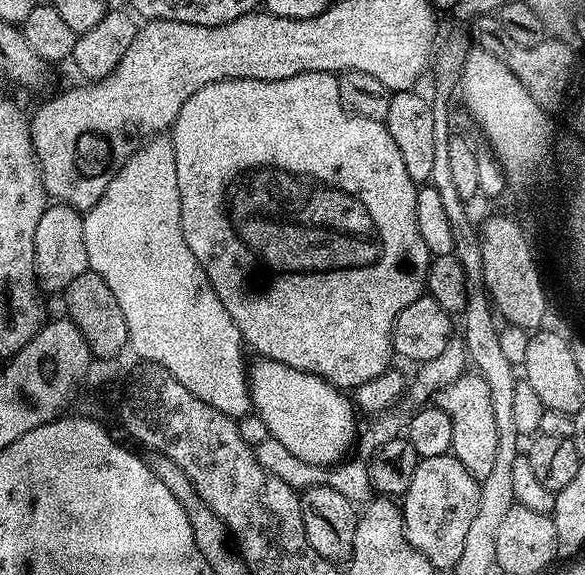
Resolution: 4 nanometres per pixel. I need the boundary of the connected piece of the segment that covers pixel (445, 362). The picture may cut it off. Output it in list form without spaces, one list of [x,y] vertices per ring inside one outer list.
[[[459,336],[451,337],[449,344],[445,344],[445,349],[441,351],[441,356],[436,356],[435,359],[428,362],[418,363],[416,370],[419,371],[415,374],[415,383],[412,386],[410,383],[398,409],[388,413],[382,420],[372,421],[375,423],[365,429],[364,432],[362,429],[362,432],[358,435],[353,454],[356,454],[359,458],[348,457],[338,464],[314,466],[305,460],[301,460],[301,456],[293,456],[293,452],[289,452],[289,448],[285,448],[285,444],[281,444],[281,440],[271,437],[262,444],[253,447],[257,456],[257,464],[261,464],[261,468],[265,468],[265,472],[273,472],[273,476],[285,480],[285,484],[289,484],[297,492],[302,492],[309,486],[328,486],[333,488],[333,492],[341,492],[341,496],[345,496],[351,502],[356,504],[366,503],[373,494],[371,471],[369,469],[371,459],[374,458],[381,447],[389,444],[389,440],[400,437],[406,431],[407,419],[411,417],[414,411],[428,405],[434,399],[437,391],[444,390],[447,383],[452,382],[454,378],[460,378],[468,369],[468,366],[466,344],[463,338]]]

